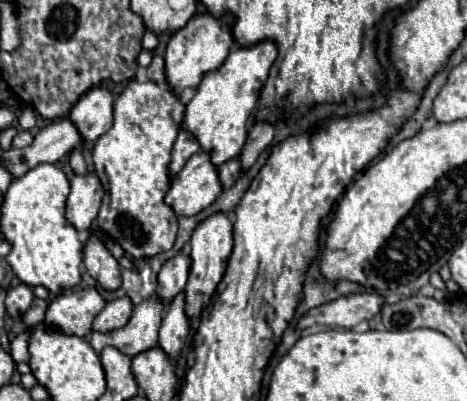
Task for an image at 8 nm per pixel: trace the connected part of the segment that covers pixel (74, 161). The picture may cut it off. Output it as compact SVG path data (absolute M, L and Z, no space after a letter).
M77 146L71 156L69 156L69 162L71 162L71 168L77 172L77 174L87 174L87 164L85 164L85 158L83 158L83 152L81 152L81 146Z

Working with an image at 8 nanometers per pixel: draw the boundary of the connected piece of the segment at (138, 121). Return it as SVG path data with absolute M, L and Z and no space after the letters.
M131 80L125 90L115 98L113 104L113 128L105 132L93 146L93 166L99 180L105 184L105 196L103 204L97 216L97 226L111 236L121 248L133 256L133 258L151 258L159 252L165 252L173 246L177 236L177 218L169 206L165 206L163 196L169 190L171 176L169 176L169 160L171 160L171 148L175 144L175 138L179 134L179 122L183 118L185 106L179 102L179 98L167 90L161 88L157 82L137 82Z

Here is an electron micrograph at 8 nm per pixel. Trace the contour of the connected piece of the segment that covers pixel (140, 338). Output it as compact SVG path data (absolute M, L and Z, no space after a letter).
M145 300L135 306L129 322L113 332L93 332L89 344L95 352L107 346L117 348L121 354L133 358L145 350L157 346L157 330L161 326L163 304L159 300Z

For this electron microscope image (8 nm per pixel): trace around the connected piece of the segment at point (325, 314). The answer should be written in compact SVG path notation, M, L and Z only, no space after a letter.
M375 292L341 296L329 304L309 310L299 320L297 326L303 330L309 326L315 326L315 324L335 324L335 326L343 326L343 328L353 328L359 322L371 320L375 314L379 314L383 304L385 304L385 298Z

